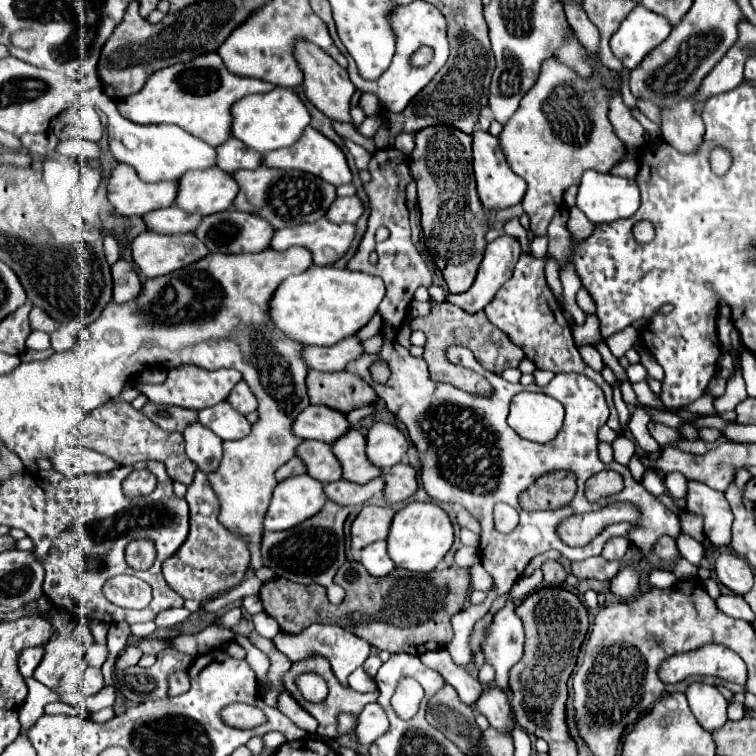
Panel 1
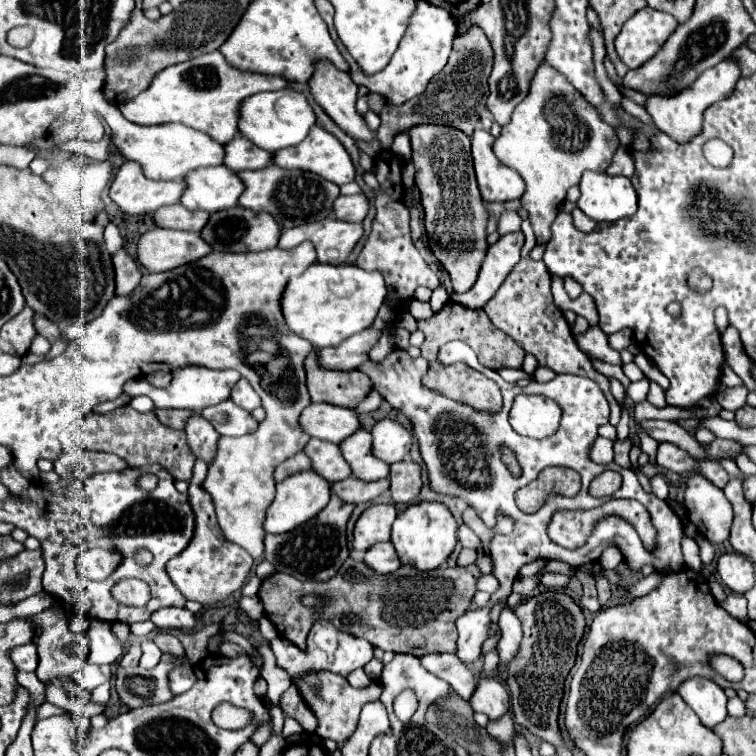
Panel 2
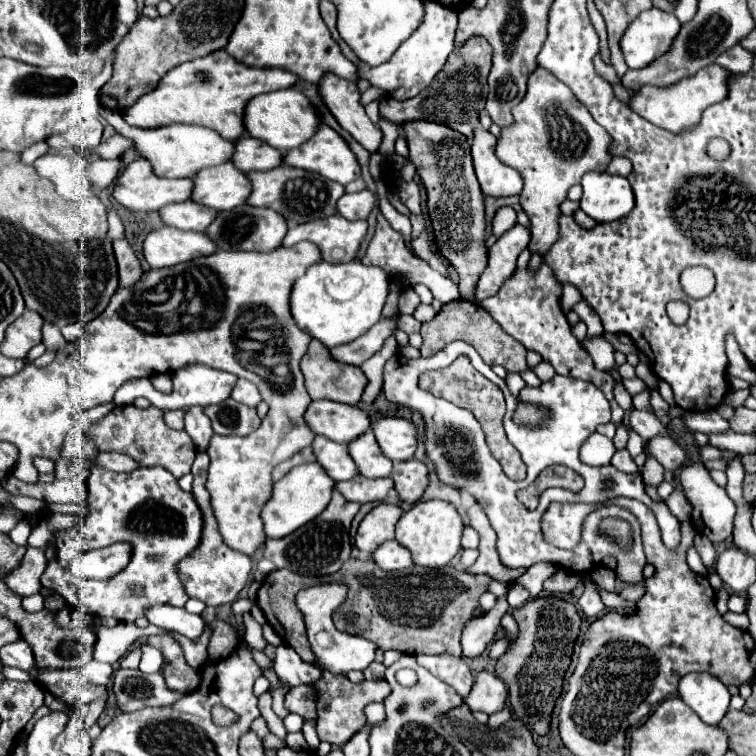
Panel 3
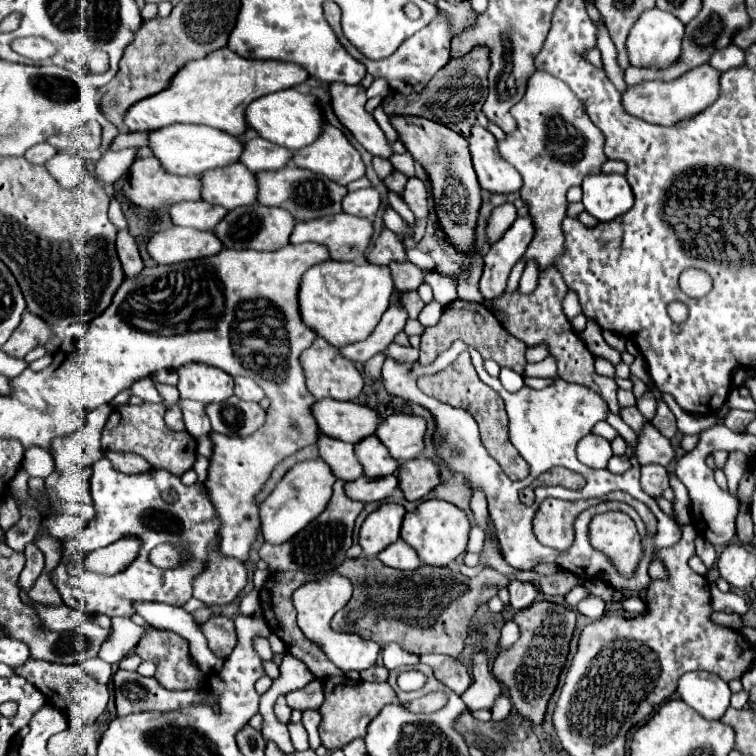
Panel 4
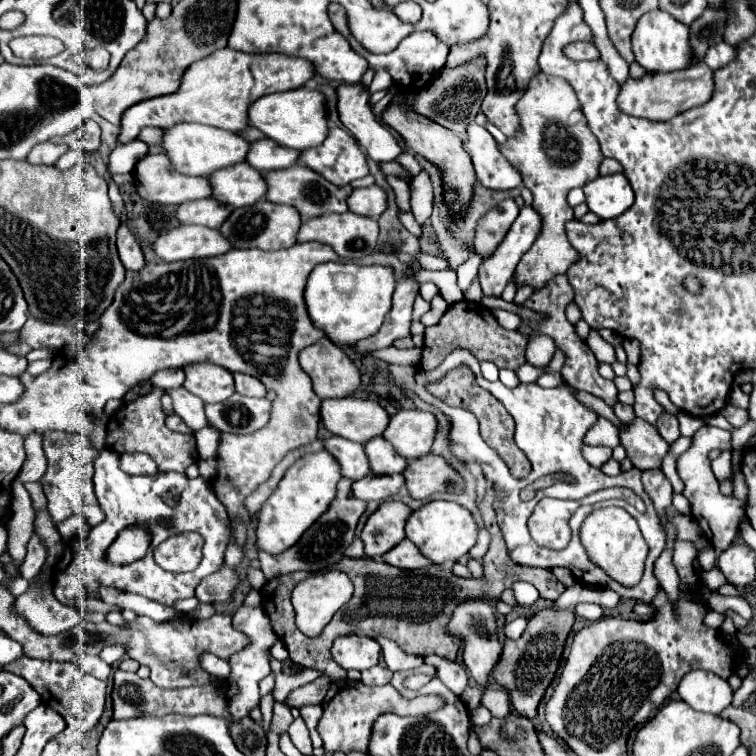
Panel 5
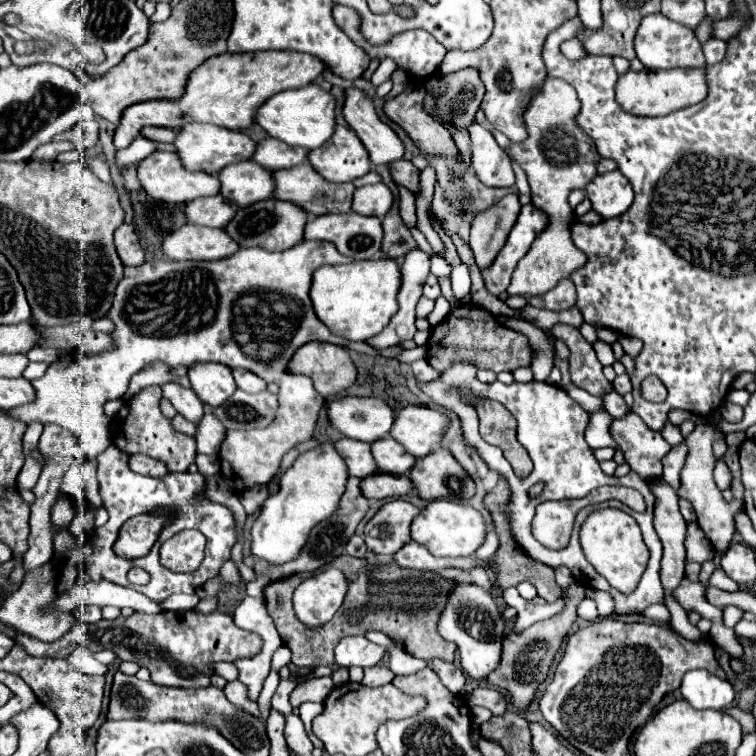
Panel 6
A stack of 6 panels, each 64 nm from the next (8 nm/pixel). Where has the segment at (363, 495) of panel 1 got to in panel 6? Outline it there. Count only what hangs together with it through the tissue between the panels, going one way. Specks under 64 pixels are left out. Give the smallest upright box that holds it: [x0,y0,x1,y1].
[360,472,412,498]

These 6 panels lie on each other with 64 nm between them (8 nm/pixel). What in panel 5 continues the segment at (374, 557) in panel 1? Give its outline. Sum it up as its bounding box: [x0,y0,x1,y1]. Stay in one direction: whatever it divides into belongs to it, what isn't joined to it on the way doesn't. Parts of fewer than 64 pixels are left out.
[386,540,434,570]

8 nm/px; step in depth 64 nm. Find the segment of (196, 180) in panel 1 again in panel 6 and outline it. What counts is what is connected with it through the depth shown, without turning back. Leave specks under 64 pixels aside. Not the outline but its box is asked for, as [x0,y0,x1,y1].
[218,160,274,208]

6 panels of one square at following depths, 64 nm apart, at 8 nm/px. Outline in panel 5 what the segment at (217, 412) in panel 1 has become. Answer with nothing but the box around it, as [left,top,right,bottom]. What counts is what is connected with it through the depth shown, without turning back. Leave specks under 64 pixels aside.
[206,392,270,434]

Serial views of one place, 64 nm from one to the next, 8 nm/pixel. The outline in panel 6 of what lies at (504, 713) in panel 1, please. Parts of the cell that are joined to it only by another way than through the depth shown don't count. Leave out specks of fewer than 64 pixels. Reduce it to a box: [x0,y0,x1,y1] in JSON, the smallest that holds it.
[438,580,504,680]

